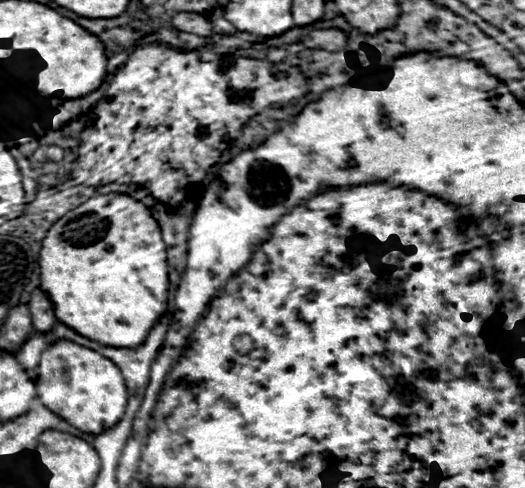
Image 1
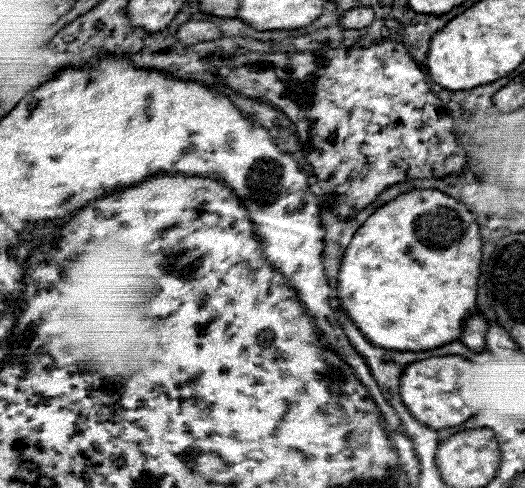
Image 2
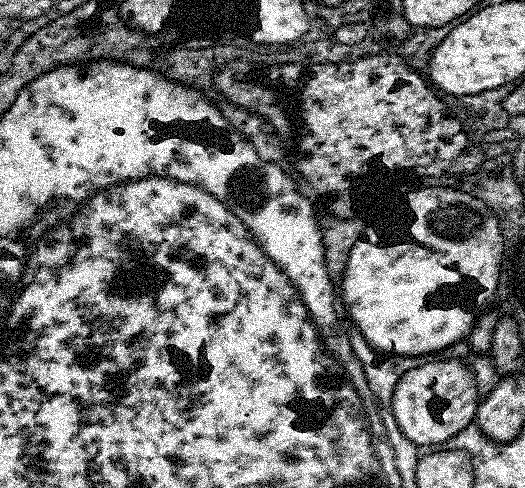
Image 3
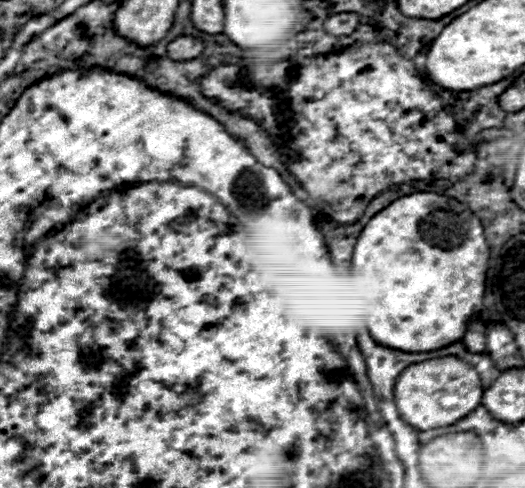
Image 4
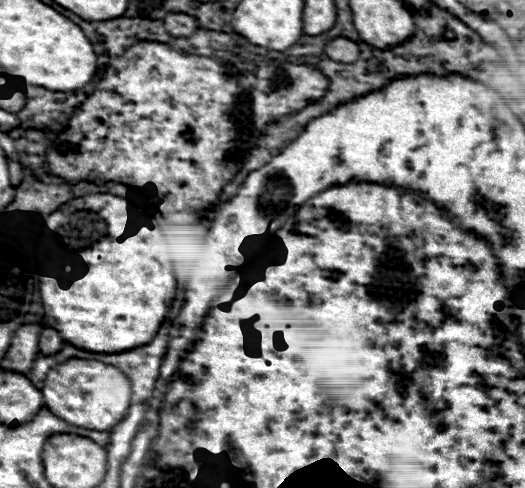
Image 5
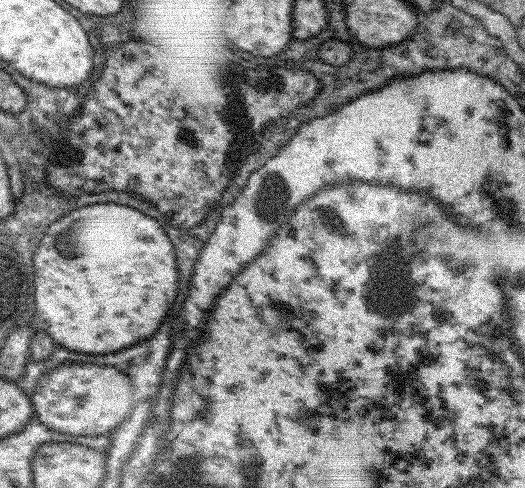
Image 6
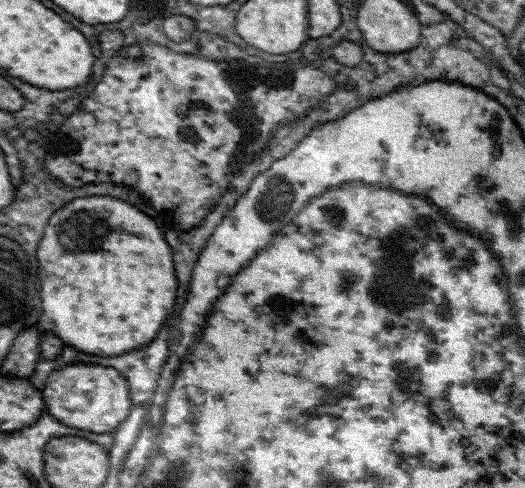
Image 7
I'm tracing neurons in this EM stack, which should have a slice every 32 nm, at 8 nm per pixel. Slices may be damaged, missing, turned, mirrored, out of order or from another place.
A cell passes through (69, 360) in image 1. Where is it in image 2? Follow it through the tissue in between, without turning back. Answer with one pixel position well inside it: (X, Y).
(437, 394)

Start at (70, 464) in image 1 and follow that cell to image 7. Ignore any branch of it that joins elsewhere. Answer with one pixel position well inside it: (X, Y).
(76, 466)

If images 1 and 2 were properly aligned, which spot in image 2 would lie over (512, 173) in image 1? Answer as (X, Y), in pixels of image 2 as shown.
(3, 188)

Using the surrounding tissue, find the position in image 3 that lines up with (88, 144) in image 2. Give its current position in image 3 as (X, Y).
(97, 132)

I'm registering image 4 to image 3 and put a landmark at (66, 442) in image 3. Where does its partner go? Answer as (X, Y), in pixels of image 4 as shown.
(65, 446)

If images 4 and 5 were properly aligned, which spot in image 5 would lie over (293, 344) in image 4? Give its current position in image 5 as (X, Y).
(231, 344)

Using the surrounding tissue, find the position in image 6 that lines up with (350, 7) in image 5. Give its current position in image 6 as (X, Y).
(341, 7)

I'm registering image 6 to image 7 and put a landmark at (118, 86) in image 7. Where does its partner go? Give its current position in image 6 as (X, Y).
(116, 85)

